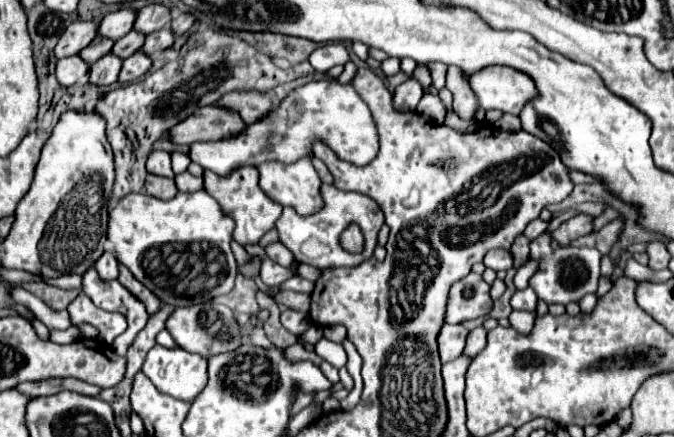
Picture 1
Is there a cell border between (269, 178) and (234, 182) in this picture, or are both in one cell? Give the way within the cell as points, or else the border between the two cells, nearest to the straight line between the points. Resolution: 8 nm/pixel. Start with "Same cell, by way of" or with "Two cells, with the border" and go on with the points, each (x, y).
Two cells, with the border (257, 167), (259, 172), (260, 188), (264, 192), (266, 192), (266, 194), (270, 196), (272, 200), (275, 200), (275, 203), (280, 203), (283, 207)

